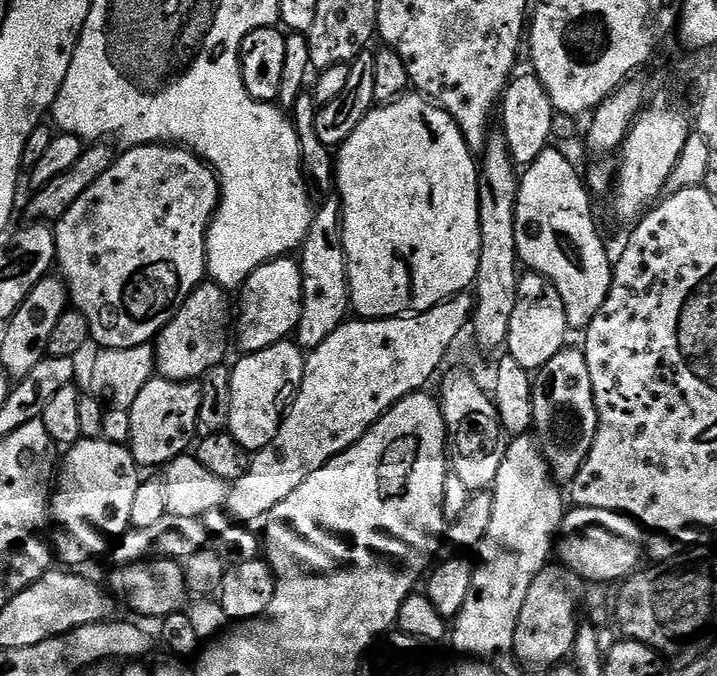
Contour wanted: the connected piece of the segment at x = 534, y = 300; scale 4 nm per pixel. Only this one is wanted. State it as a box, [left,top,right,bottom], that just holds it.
[506,272,570,374]

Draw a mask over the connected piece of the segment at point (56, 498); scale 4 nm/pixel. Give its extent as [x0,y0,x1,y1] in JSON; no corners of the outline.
[50,438,142,566]

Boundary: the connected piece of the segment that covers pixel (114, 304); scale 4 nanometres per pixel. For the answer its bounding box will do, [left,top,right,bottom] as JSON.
[55,144,220,349]

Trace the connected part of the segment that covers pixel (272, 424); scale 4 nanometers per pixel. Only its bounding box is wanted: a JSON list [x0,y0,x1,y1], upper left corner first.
[227,338,306,454]

